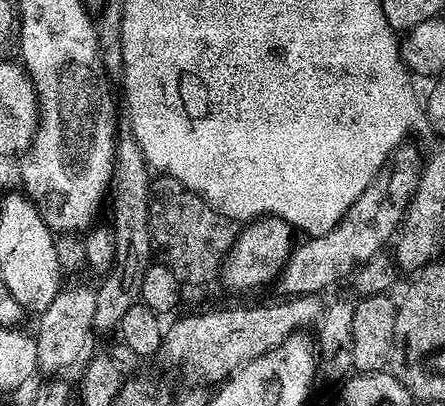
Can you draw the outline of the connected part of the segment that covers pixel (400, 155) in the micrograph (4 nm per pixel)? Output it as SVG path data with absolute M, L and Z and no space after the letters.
M401 146L392 153L387 167L373 178L371 186L364 191L362 198L358 198L358 202L354 202L354 206L350 206L350 210L346 210L346 214L329 232L305 239L305 244L297 243L293 247L292 254L288 257L278 277L278 285L280 284L279 295L281 297L291 298L294 296L324 294L324 291L331 284L338 283L352 267L353 271L370 258L381 255L387 249L384 247L388 243L388 247L393 243L394 237L399 233L404 223L405 216L408 215L408 206L412 202L412 196L416 192L422 171L422 156L420 160L419 150L408 147Z

